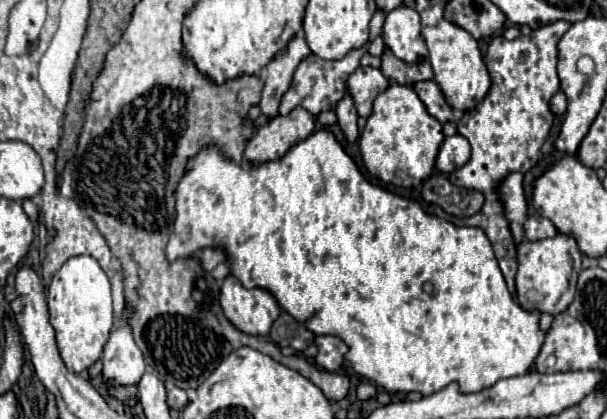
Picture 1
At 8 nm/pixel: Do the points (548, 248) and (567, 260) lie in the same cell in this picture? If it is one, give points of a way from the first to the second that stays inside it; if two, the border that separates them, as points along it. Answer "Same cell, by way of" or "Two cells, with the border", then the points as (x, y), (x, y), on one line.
Same cell, by way of (557, 254)

